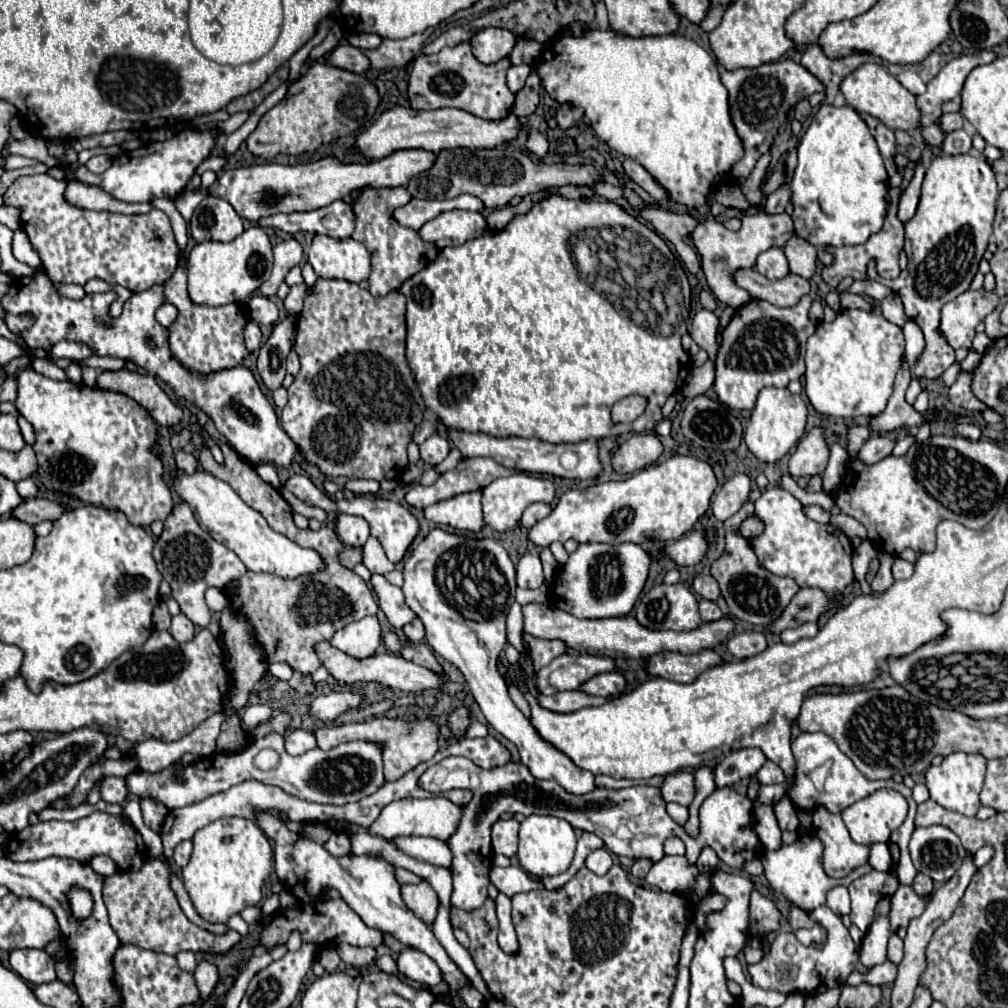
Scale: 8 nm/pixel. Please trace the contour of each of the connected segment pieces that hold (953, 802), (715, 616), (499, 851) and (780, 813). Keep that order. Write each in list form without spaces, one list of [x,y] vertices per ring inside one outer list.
[[[950,753],[948,757],[944,757],[940,765],[930,765],[926,771],[926,787],[930,791],[930,799],[950,811],[958,811],[962,815],[974,817],[976,811],[980,809],[978,793],[982,789],[984,771],[986,771],[986,759],[982,755]]]
[[[706,599],[700,601],[700,615],[702,615],[702,621],[704,621],[704,623],[722,619],[722,611],[720,611],[720,607],[718,607],[714,601],[706,601]]]
[[[516,819],[508,821],[496,821],[492,825],[492,849],[496,855],[512,857],[518,849],[518,827],[520,823]]]
[[[782,797],[774,805],[774,813],[776,813],[776,819],[778,819],[782,831],[798,831],[800,829],[800,819],[798,819],[796,809],[792,807],[788,797]]]

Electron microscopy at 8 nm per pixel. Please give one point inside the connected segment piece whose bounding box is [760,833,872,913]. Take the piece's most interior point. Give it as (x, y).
(795, 870)

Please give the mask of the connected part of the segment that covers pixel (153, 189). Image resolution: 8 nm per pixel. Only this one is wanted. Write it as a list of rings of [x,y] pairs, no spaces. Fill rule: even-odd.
[[[216,127],[204,129],[204,131],[186,129],[164,143],[148,143],[136,151],[122,153],[120,157],[114,159],[112,167],[100,175],[90,173],[86,167],[80,167],[78,171],[70,171],[68,167],[52,167],[48,173],[56,179],[66,179],[66,181],[78,179],[84,183],[98,185],[112,197],[126,201],[126,203],[146,203],[152,197],[168,197],[174,201],[178,197],[178,193],[182,193],[186,189],[188,181],[194,177],[196,167],[210,157],[212,149],[216,147],[216,139],[220,135],[222,135],[222,131]]]

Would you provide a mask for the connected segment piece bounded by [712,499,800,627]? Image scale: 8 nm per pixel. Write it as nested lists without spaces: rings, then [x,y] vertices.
[[[748,499],[734,517],[724,521],[726,549],[712,563],[712,577],[718,581],[718,585],[722,589],[722,597],[728,603],[728,609],[734,617],[748,621],[752,625],[758,625],[758,627],[766,627],[782,615],[782,611],[788,607],[790,599],[800,591],[800,587],[798,587],[798,583],[794,583],[794,579],[776,577],[758,565],[754,551],[750,549],[750,545],[746,543],[746,539],[740,533],[742,523],[752,515],[754,515],[754,503]]]

